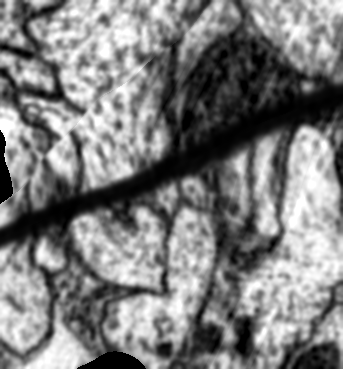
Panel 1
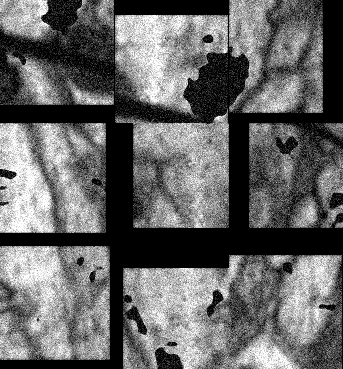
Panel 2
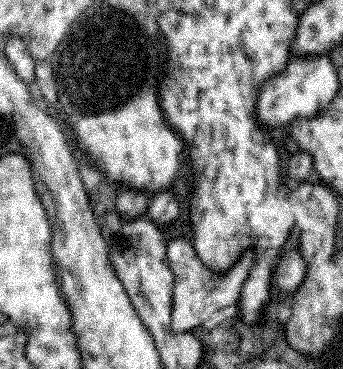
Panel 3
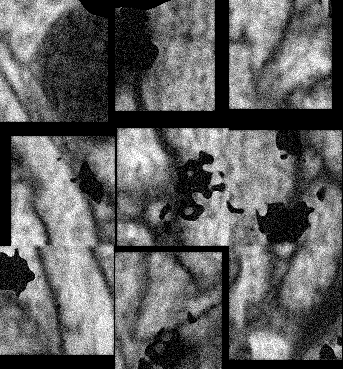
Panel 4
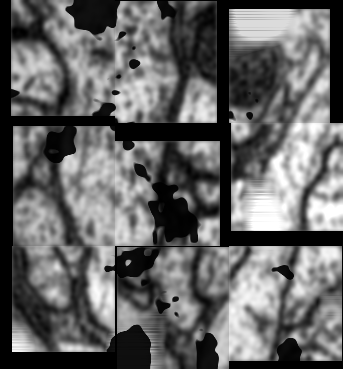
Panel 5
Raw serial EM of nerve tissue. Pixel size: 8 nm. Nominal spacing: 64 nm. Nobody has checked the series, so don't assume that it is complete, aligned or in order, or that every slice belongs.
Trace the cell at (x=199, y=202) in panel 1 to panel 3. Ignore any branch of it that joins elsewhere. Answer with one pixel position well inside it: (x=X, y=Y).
(x=131, y=204)

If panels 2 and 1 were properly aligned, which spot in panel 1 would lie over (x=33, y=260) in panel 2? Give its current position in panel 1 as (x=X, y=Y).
(x=313, y=265)

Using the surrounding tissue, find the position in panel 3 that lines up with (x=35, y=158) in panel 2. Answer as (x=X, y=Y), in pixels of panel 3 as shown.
(x=36, y=192)

